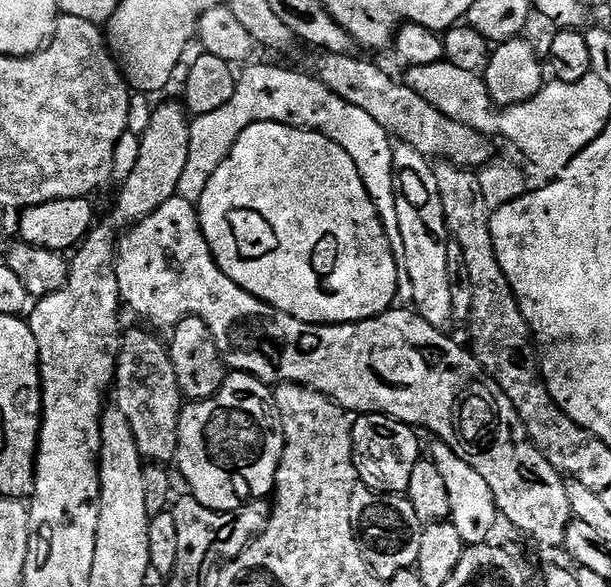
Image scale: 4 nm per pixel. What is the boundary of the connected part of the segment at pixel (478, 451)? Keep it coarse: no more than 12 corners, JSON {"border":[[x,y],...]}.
{"border":[[178,195],[120,236],[120,302],[228,370],[424,425],[551,549],[564,474],[414,308],[305,323],[221,271]]}

